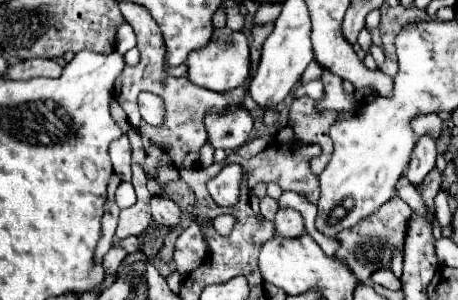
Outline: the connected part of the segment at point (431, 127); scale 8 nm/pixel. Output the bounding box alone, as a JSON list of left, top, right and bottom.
[414,114,442,142]

